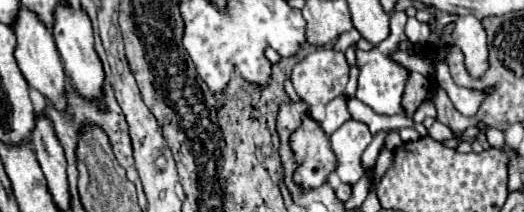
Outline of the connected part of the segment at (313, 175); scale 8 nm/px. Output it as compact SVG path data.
M306 117L302 127L292 135L292 149L296 153L296 161L300 163L294 179L304 189L322 185L336 169L336 157L326 135L322 127L310 117Z

